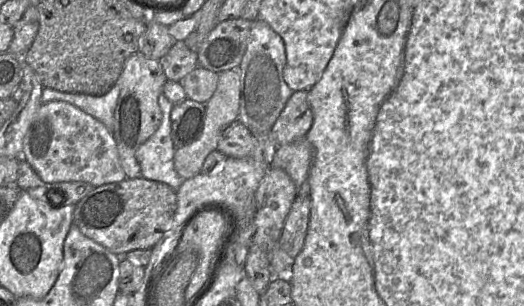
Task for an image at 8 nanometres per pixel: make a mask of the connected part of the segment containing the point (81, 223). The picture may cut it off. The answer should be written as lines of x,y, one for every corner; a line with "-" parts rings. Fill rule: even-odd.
143,177
95,187
75,206
73,224
81,233
110,252
124,255
133,250
151,250
170,229
177,205
176,190

